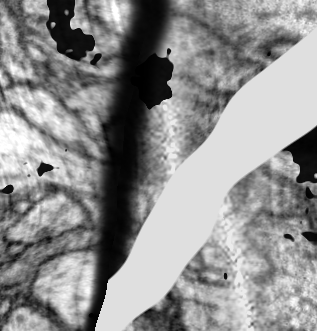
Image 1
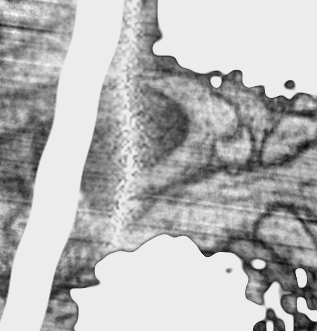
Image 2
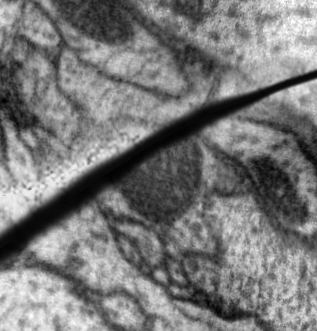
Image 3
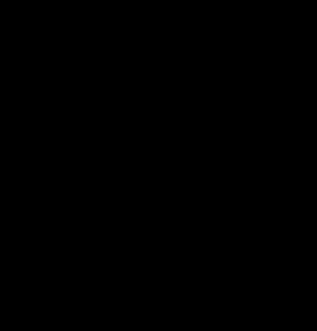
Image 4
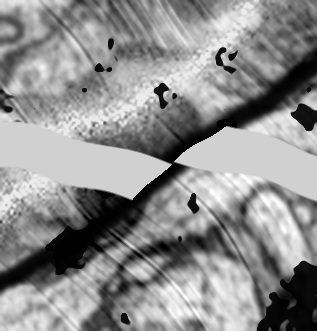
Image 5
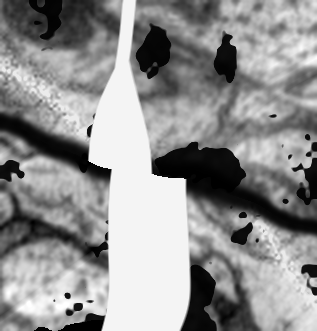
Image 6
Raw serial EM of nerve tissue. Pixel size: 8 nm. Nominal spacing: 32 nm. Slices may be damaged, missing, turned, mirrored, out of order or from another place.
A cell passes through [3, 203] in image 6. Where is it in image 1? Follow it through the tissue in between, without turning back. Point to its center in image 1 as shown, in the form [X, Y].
[49, 219]

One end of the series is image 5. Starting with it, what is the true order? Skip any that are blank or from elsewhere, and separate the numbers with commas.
5, 2, 1, 3, 6

